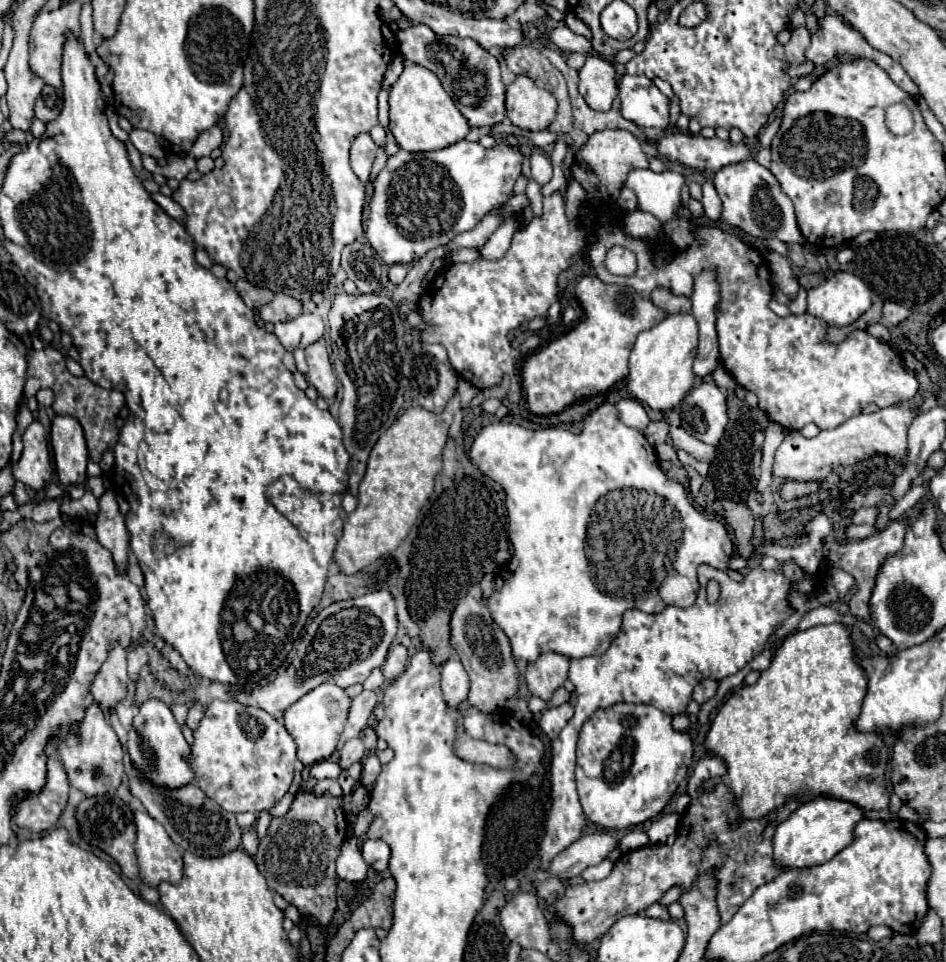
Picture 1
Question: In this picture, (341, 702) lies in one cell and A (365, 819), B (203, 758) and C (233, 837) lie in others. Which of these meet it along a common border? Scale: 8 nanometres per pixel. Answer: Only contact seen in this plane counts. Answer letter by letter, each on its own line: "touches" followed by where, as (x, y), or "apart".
A: apart
B: touches (292, 738)
C: apart

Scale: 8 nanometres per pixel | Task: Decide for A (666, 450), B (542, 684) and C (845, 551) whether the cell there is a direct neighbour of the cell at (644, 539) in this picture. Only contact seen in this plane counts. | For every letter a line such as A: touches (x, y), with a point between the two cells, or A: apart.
A: touches (656, 455)
B: touches (548, 651)
C: apart

